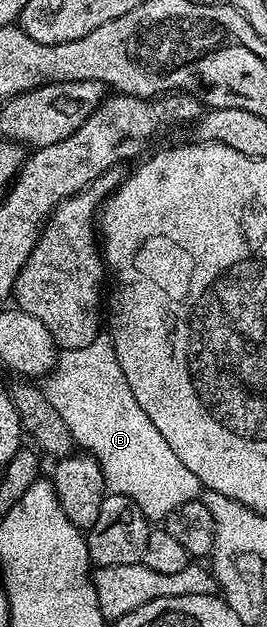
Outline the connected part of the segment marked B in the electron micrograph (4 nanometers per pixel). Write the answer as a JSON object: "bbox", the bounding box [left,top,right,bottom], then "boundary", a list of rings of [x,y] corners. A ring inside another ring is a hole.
{"bbox":[40,332,199,519],"boundary":[[[99,332],[88,347],[61,350],[40,388],[72,431],[75,446],[100,463],[107,490],[132,499],[146,518],[165,519],[176,507],[199,496],[196,475],[180,463],[176,451],[164,443],[164,435],[144,415],[144,407],[136,403],[132,387],[120,371],[120,359],[116,359],[109,332]]]}

